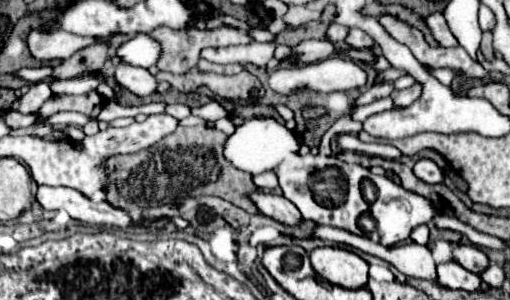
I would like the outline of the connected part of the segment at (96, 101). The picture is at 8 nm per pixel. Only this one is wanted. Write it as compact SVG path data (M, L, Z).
M90 92L90 94L84 94L84 96L56 96L56 98L50 98L40 114L42 116L52 116L56 112L62 112L62 110L74 110L74 112L82 112L86 116L90 116L90 122L84 126L84 130L88 134L96 134L98 132L98 114L100 110L104 108L106 100L98 94L98 92Z

